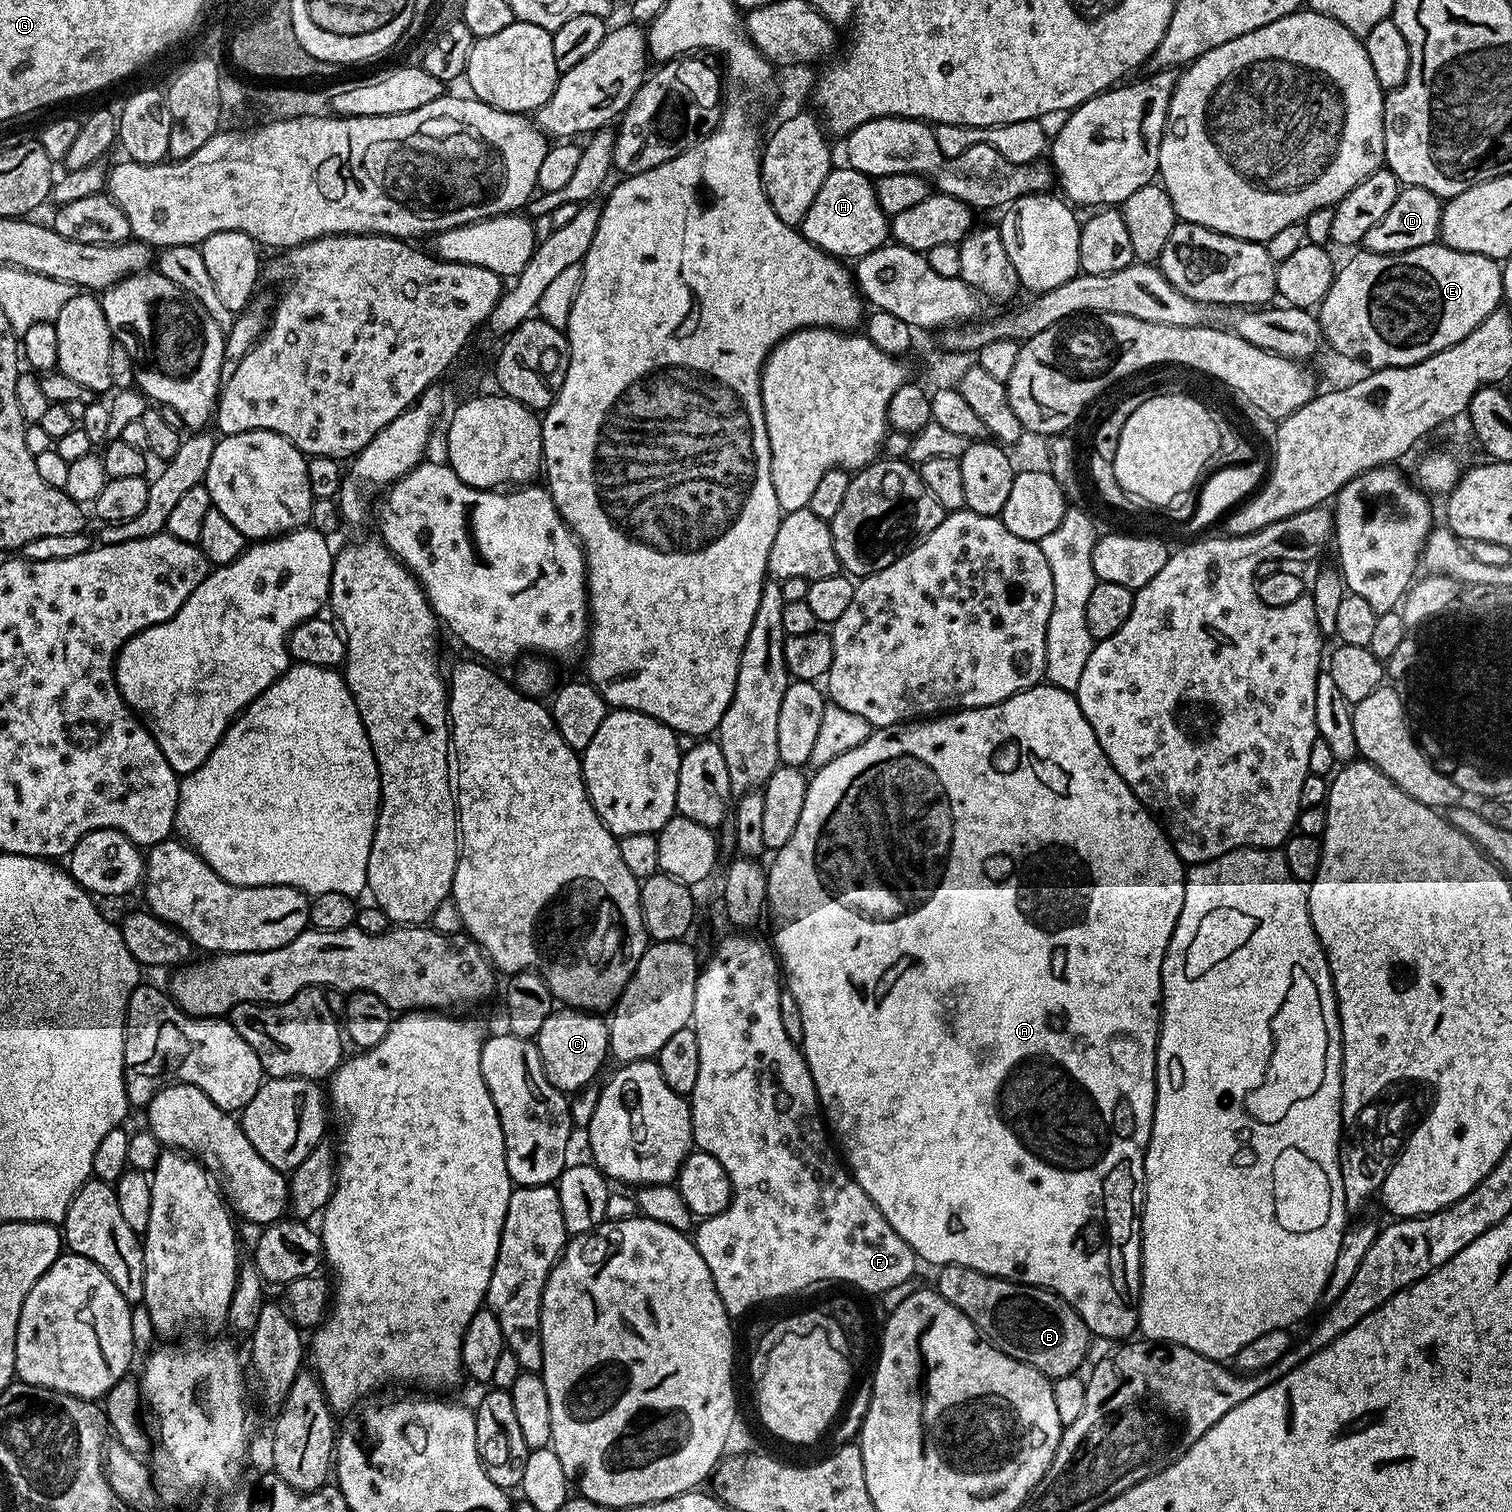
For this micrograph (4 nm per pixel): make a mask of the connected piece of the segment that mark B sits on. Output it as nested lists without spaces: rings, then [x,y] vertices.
[[[946,1264],[939,1269],[940,1272],[936,1276],[936,1284],[934,1283],[935,1291],[939,1292],[942,1298],[946,1298],[946,1302],[953,1304],[958,1310],[962,1310],[962,1314],[966,1314],[966,1318],[970,1318],[970,1322],[974,1322],[974,1326],[980,1332],[980,1335],[991,1340],[995,1348],[1001,1348],[1010,1358],[1021,1360],[1023,1364],[1029,1364],[1031,1368],[1036,1368],[1041,1374],[1049,1378],[1058,1376],[1071,1376],[1081,1371],[1080,1367],[1085,1367],[1088,1358],[1088,1345],[1090,1333],[1088,1328],[1082,1322],[1080,1315],[1063,1300],[1062,1297],[1056,1295],[1055,1292],[1048,1291],[1047,1288],[1039,1288],[1038,1286],[1030,1286],[1029,1284],[1019,1284],[1017,1280],[1004,1280],[1000,1276],[988,1276],[984,1272],[979,1272],[973,1268],[967,1268],[961,1264]]]

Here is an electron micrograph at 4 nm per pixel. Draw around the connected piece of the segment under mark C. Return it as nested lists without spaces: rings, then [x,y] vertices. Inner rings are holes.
[[[564,1006],[553,1010],[550,1018],[542,1022],[542,1030],[538,1030],[534,1039],[546,1078],[565,1094],[575,1094],[581,1088],[589,1087],[599,1074],[604,1059],[608,1060],[610,1056],[609,1021],[603,1015],[578,1008]]]

